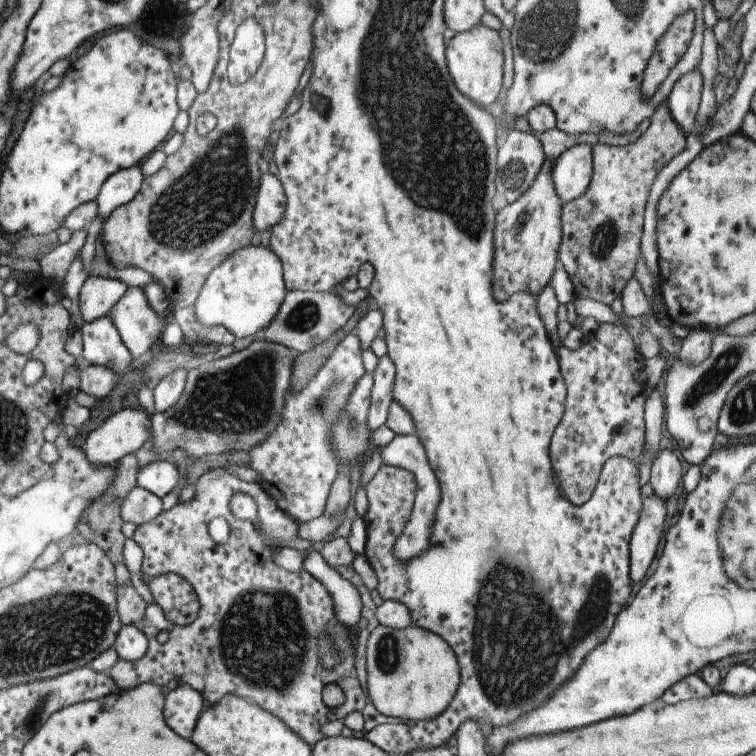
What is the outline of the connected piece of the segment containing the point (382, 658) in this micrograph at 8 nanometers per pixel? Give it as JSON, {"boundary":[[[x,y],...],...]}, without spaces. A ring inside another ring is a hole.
{"boundary":[[[378,625],[365,646],[367,680],[364,686],[371,706],[387,717],[419,722],[437,718],[459,686],[459,666],[453,648],[441,636],[411,625],[393,629]]]}

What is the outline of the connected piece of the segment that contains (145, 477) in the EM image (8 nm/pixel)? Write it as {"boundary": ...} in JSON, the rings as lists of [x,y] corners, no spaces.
{"boundary":[[[154,460],[139,468],[135,487],[143,488],[159,499],[166,496],[179,481],[179,474],[170,460]]]}

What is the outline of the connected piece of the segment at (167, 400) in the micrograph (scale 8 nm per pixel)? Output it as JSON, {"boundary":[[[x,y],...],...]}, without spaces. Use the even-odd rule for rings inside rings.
{"boundary":[[[177,368],[168,372],[157,382],[152,390],[153,413],[161,414],[169,410],[175,402],[178,402],[179,396],[183,393],[185,374],[187,371],[183,368]]]}

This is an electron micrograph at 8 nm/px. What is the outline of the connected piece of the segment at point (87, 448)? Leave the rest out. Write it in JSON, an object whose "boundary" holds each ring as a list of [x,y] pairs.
{"boundary":[[[122,408],[107,416],[101,424],[93,428],[85,437],[83,452],[85,452],[84,456],[87,458],[87,462],[91,462],[91,466],[113,467],[125,454],[134,454],[135,451],[139,450],[151,434],[147,430],[149,422],[147,422],[145,414],[145,411]]]}

